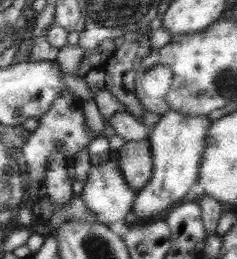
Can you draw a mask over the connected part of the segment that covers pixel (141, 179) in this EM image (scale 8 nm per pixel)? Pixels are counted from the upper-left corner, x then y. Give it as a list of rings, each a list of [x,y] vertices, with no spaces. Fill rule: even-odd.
[[[141,140],[137,142],[126,142],[119,149],[120,170],[123,172],[125,182],[131,188],[139,191],[143,189],[153,172],[153,156],[151,156],[151,142]]]

